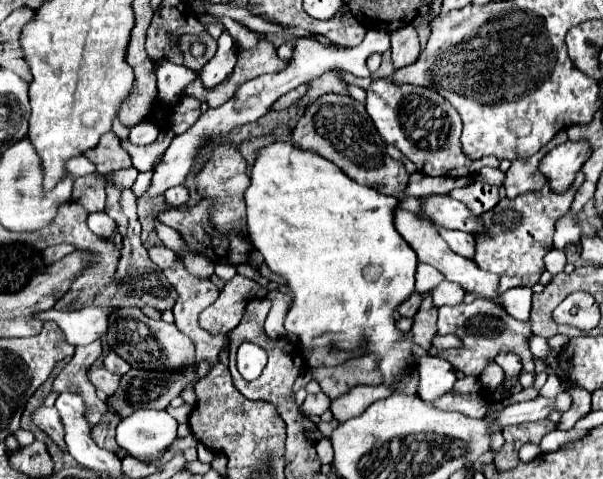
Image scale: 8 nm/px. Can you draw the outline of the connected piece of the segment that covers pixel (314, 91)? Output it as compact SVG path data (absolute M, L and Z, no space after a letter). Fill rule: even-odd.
M329 71L329 73L325 73L323 77L319 77L319 79L315 79L313 83L311 83L311 89L307 91L307 95L303 97L303 107L307 105L307 103L311 103L313 99L317 99L319 95L323 95L323 93L341 93L341 95L345 95L345 83L337 77L337 73L335 71Z

